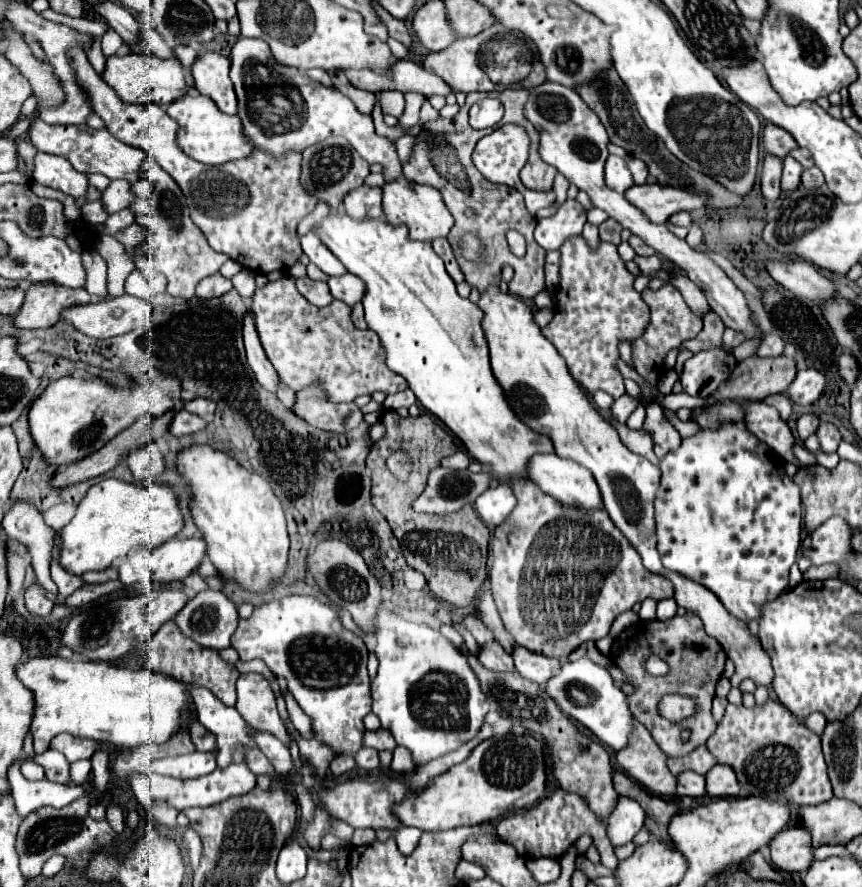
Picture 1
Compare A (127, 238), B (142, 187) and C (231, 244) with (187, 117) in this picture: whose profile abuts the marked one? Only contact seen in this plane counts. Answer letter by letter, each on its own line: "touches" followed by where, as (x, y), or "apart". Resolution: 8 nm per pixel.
A: apart
B: apart
C: touches (192, 157)

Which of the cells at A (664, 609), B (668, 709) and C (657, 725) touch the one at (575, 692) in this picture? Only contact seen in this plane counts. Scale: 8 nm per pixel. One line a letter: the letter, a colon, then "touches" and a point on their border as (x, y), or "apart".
A: apart
B: apart
C: touches (630, 709)

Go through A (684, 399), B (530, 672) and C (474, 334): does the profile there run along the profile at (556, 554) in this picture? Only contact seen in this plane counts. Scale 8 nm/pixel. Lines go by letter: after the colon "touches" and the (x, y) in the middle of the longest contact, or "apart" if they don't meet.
A: apart
B: touches (539, 652)
C: touches (518, 478)

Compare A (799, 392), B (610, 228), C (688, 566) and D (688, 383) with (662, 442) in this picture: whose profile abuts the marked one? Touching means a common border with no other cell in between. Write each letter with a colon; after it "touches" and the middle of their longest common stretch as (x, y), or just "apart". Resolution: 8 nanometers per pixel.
A: apart
B: apart
C: touches (672, 450)
D: apart

